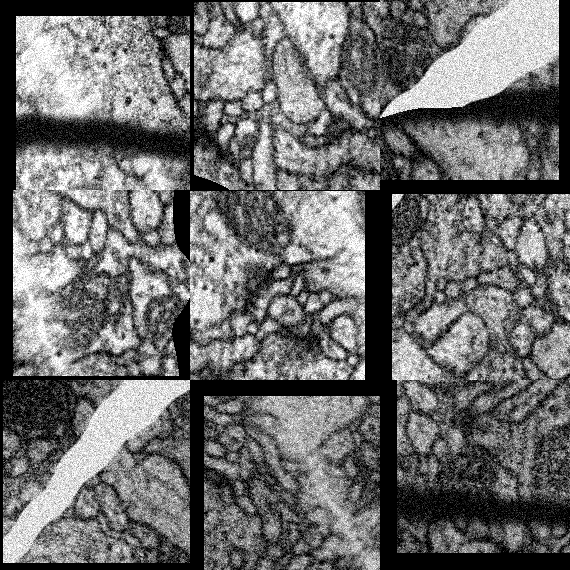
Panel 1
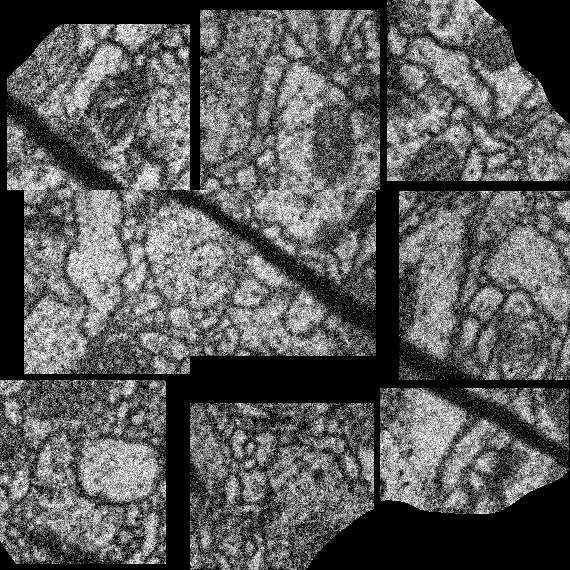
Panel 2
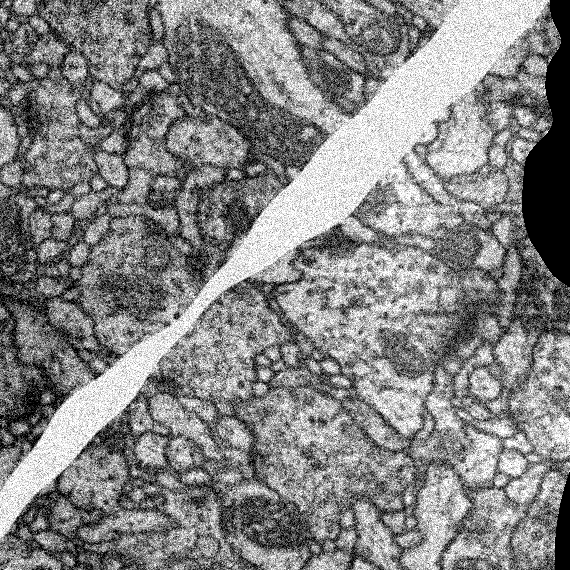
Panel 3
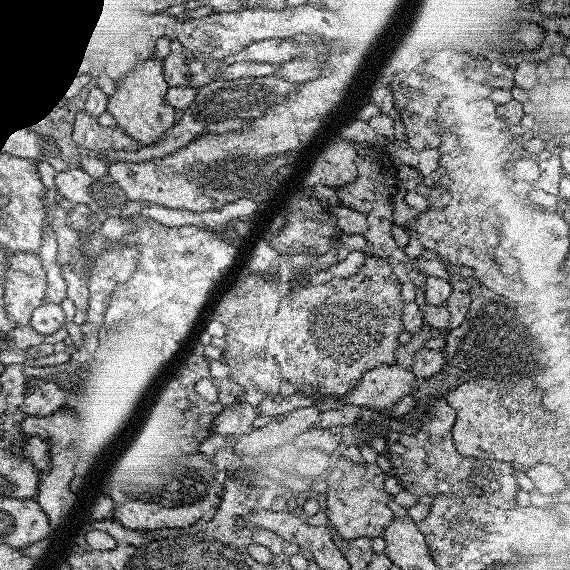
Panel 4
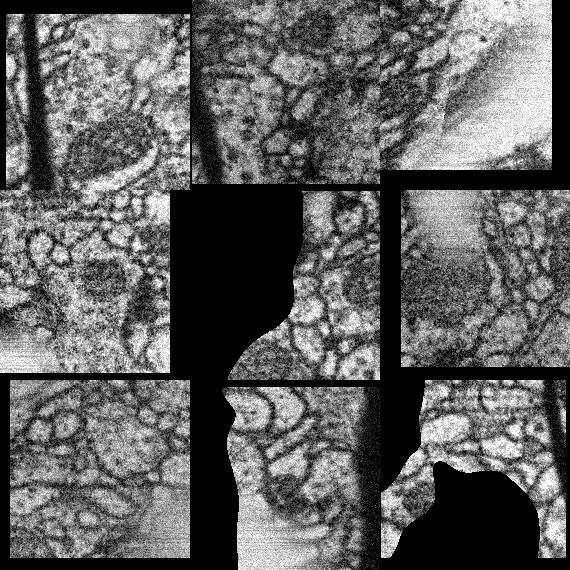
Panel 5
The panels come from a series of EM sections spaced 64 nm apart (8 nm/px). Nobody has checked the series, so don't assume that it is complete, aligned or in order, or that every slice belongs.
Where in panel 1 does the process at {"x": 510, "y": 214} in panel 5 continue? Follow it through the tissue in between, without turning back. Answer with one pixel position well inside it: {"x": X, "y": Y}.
{"x": 20, "y": 465}

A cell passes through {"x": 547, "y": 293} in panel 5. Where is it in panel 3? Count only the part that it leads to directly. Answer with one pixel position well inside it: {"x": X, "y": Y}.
{"x": 48, "y": 287}

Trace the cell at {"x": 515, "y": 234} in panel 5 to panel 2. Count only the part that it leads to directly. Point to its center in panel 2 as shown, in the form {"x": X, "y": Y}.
{"x": 153, "y": 343}

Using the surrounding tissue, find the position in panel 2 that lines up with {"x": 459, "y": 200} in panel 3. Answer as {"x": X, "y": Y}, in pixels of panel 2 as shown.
{"x": 482, "y": 209}

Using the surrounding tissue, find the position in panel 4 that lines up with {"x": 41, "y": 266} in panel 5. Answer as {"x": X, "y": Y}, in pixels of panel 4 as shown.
{"x": 442, "y": 130}

